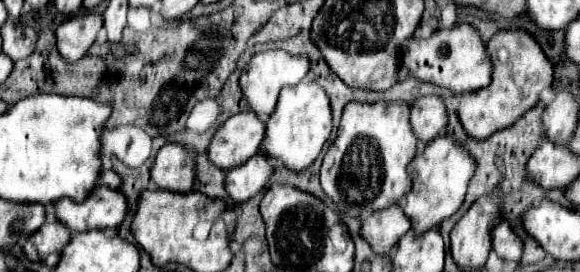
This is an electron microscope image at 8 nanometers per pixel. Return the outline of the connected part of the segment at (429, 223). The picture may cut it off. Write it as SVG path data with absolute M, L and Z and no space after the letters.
M439 135L437 139L427 143L423 151L417 151L407 171L411 175L411 191L405 195L401 209L411 219L411 229L415 231L415 235L421 235L437 227L443 219L451 217L463 205L469 179L475 171L475 161L467 151L457 149L457 141L453 141L453 137Z

